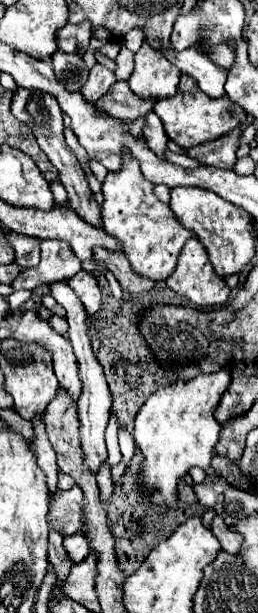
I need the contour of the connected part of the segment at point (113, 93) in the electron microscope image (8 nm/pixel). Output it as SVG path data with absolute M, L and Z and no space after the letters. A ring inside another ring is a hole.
M126 81L114 83L110 91L104 97L100 97L100 101L96 101L96 105L100 105L112 117L134 121L146 115L154 103L144 103L144 99L136 99L136 95L132 95L132 91L128 91L126 85Z

